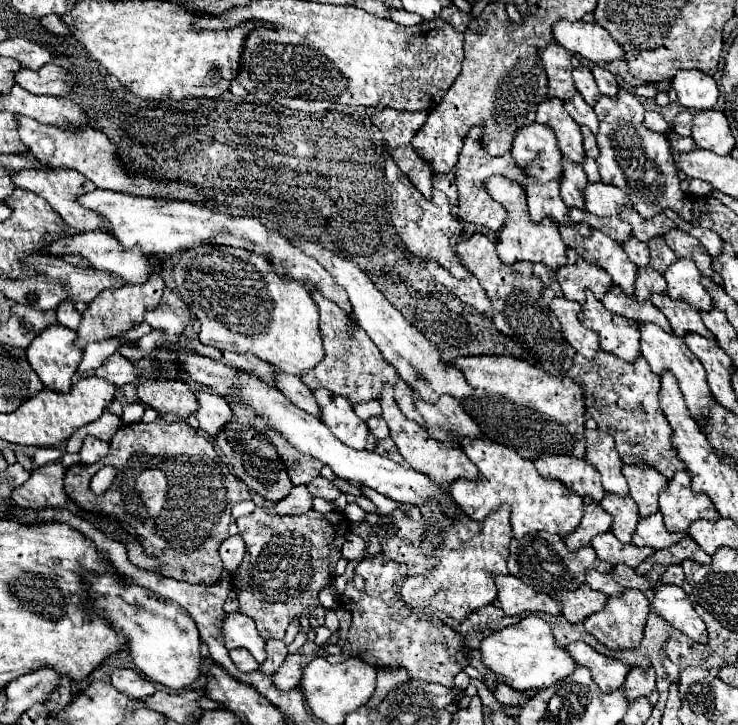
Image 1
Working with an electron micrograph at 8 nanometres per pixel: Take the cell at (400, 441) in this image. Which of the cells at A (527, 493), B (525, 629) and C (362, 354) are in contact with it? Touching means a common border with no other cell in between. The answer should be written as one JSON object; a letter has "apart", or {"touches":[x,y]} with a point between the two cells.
{"A":{"touches":[472,463]},"B":"apart","C":{"touches":[398,406]}}

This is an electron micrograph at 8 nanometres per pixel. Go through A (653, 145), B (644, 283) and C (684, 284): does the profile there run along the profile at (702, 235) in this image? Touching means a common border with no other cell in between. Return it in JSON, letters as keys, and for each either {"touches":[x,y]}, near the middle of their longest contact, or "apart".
{"A":{"touches":[677,214]},"B":"apart","C":"apart"}

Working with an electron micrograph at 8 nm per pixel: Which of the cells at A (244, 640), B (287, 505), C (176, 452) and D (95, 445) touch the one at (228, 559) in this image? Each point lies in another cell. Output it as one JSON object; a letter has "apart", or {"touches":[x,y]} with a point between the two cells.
{"A":"apart","B":"apart","C":{"touches":[223,541]},"D":"apart"}

